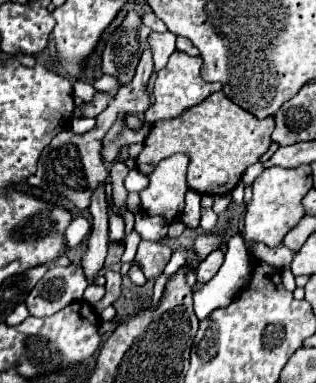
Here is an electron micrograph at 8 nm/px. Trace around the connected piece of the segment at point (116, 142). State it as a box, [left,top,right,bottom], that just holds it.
[101,114,151,164]

